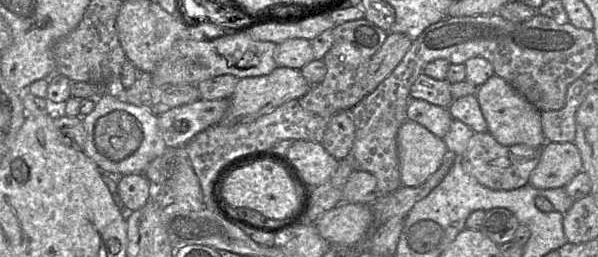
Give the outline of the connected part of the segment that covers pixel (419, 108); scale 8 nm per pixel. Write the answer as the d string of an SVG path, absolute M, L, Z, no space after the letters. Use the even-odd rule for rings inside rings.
M410 99L406 113L408 120L417 122L441 139L445 137L453 121L448 108L421 99Z

